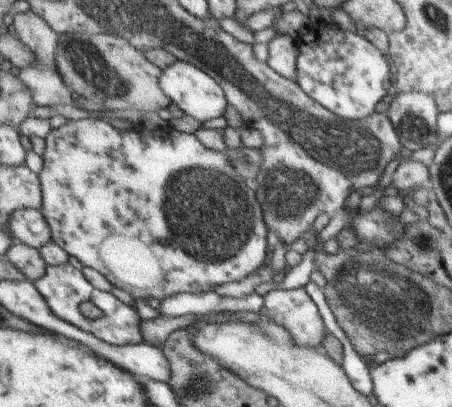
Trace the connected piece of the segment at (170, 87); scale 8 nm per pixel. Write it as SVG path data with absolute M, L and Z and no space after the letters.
M177 61L174 64L170 64L162 72L159 86L170 102L176 104L184 114L201 123L220 118L224 115L228 105L224 90L207 73L186 61Z

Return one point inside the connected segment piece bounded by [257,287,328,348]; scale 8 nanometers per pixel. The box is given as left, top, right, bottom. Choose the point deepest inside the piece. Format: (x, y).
(293, 308)

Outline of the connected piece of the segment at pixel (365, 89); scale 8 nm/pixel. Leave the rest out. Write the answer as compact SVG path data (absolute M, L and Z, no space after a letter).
M324 26L322 30L324 36L318 34L318 30L312 30L306 42L303 40L298 44L296 78L293 80L306 96L341 119L362 120L372 116L393 81L388 57L356 32L336 26Z

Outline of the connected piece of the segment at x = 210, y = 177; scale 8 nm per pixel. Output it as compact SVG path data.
M86 118L68 120L64 126L53 128L44 140L44 166L39 175L43 199L40 212L49 224L51 240L61 246L69 256L78 258L83 266L100 272L110 284L114 284L114 287L128 291L134 299L142 298L142 300L157 302L178 292L212 291L212 288L220 288L220 284L240 282L264 265L268 230L262 218L256 184L238 176L224 152L216 152L204 147L195 134L178 132L170 126L153 131L151 126L143 124L133 125L132 130L118 130L102 119Z

